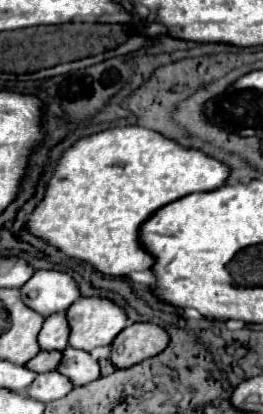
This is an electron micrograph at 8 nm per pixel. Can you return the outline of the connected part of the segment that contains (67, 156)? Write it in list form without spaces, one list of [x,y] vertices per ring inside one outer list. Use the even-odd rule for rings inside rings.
[[[129,125],[111,127],[83,139],[77,139],[67,151],[63,151],[43,199],[29,213],[25,227],[31,235],[47,241],[61,253],[73,259],[81,259],[93,265],[95,271],[103,275],[127,275],[131,271],[149,271],[155,259],[145,253],[137,243],[137,229],[163,205],[181,199],[197,191],[213,191],[225,185],[229,177],[229,167],[207,157],[197,149],[185,149],[179,143],[165,139],[163,135]]]

